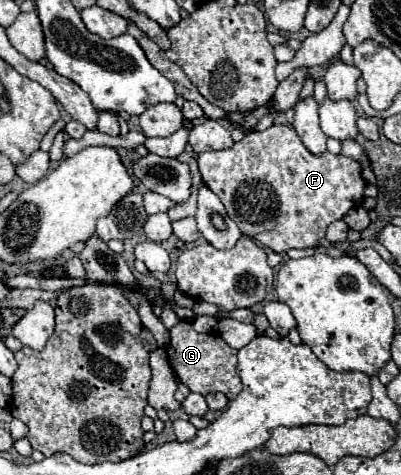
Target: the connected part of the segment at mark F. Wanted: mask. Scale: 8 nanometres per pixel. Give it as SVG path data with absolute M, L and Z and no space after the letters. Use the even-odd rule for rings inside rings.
M272 124L264 132L248 132L244 140L234 142L232 148L202 152L196 160L202 180L222 200L228 216L238 224L240 232L278 254L288 252L290 248L322 246L326 228L344 218L348 210L360 206L364 200L366 182L362 178L362 166L356 160L332 152L312 154L306 150L296 130L284 124Z

